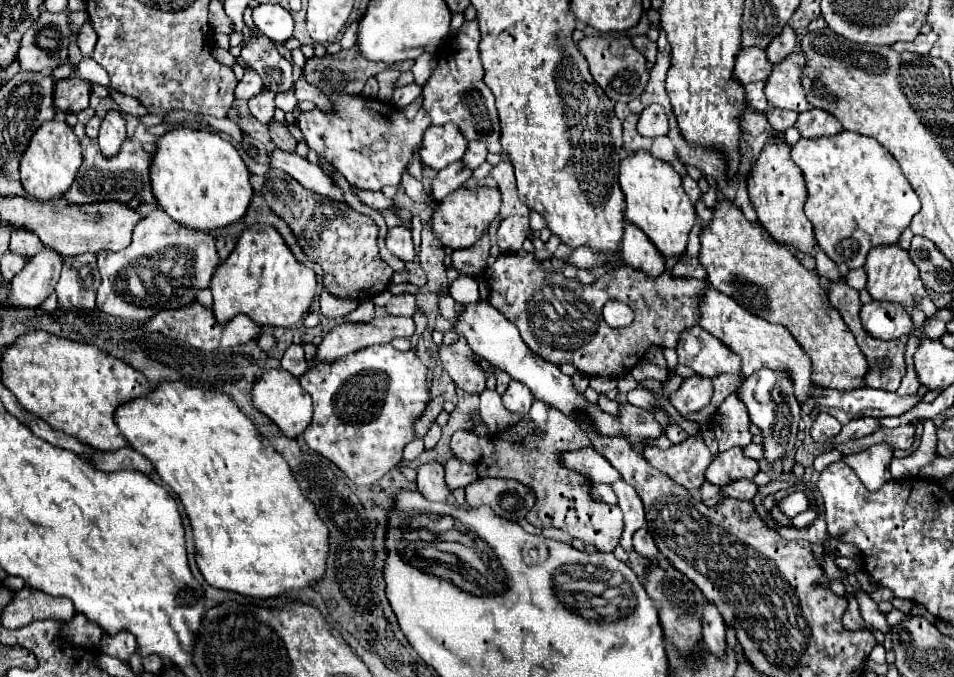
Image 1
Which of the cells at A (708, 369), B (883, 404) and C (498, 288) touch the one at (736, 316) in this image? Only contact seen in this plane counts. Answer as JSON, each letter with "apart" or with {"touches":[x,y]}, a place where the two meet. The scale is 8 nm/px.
{"A":{"touches":[724,344]},"B":{"touches":[808,396]},"C":{"touches":[699,305]}}

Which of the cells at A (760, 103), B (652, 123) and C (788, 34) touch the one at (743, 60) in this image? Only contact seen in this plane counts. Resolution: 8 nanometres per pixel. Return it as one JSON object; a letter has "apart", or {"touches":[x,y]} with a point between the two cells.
{"A":{"touches":[754,81]},"B":"apart","C":{"touches":[767,58]}}

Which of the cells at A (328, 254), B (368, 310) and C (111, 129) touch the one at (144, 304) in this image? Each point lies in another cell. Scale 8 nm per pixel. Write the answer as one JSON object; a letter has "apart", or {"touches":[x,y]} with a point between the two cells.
{"A":"apart","B":"apart","C":"apart"}

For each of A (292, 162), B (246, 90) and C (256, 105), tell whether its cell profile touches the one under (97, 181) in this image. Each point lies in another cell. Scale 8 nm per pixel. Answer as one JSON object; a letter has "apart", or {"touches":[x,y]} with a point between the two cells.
{"A":"apart","B":"apart","C":"apart"}

